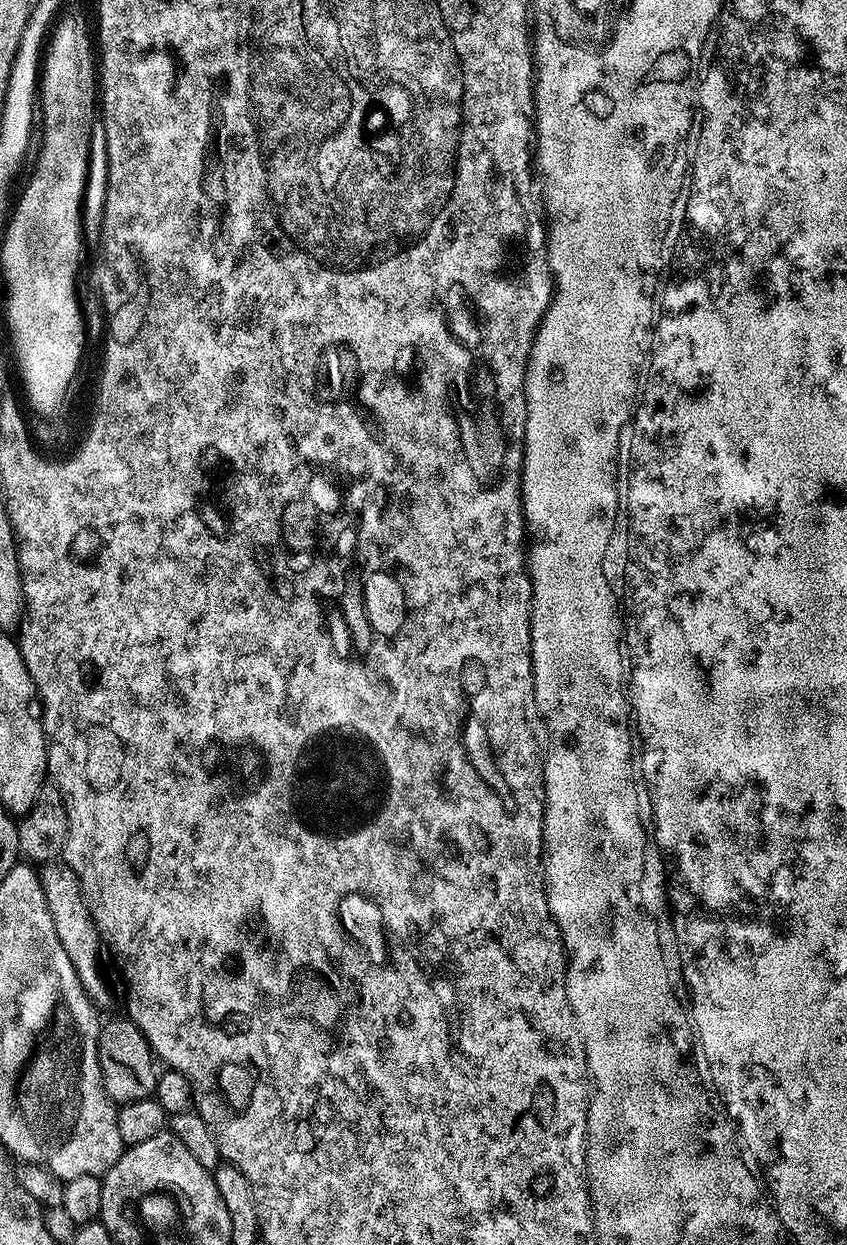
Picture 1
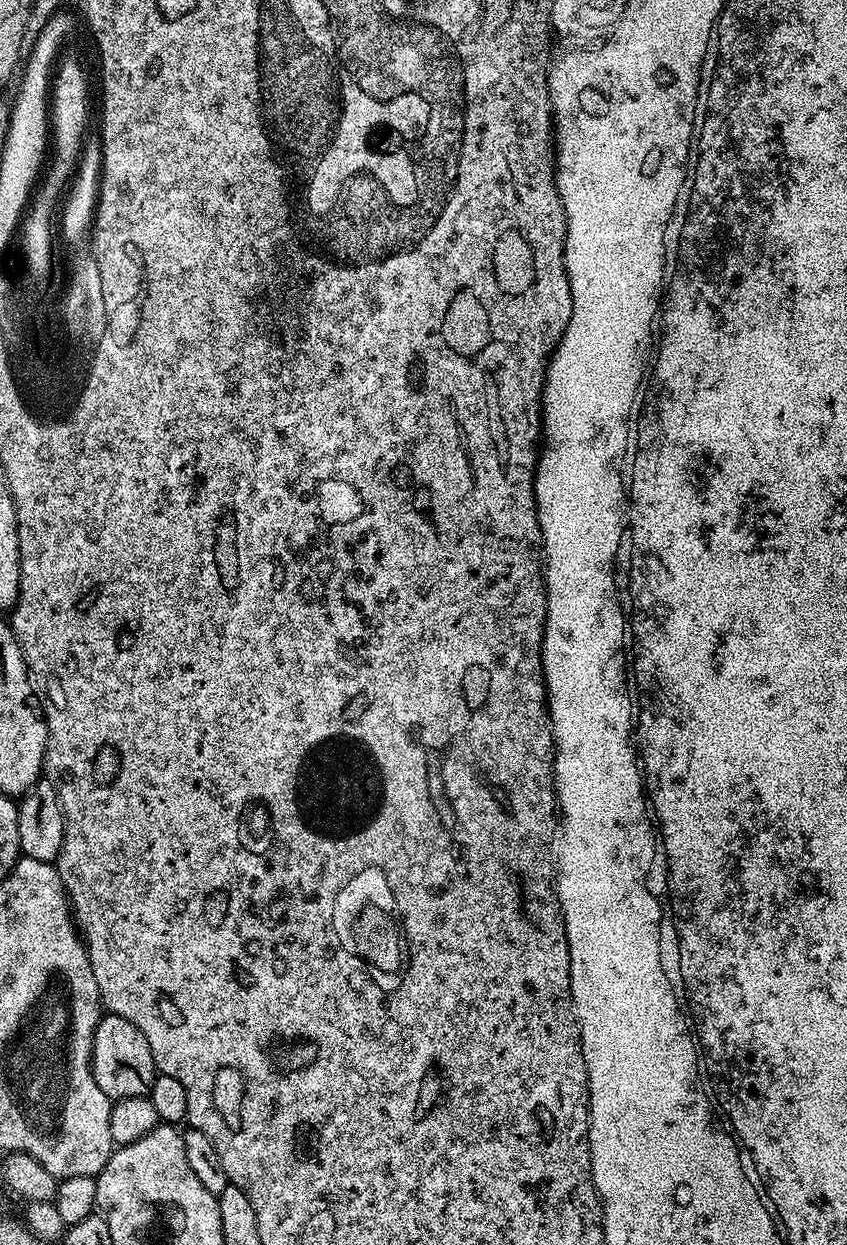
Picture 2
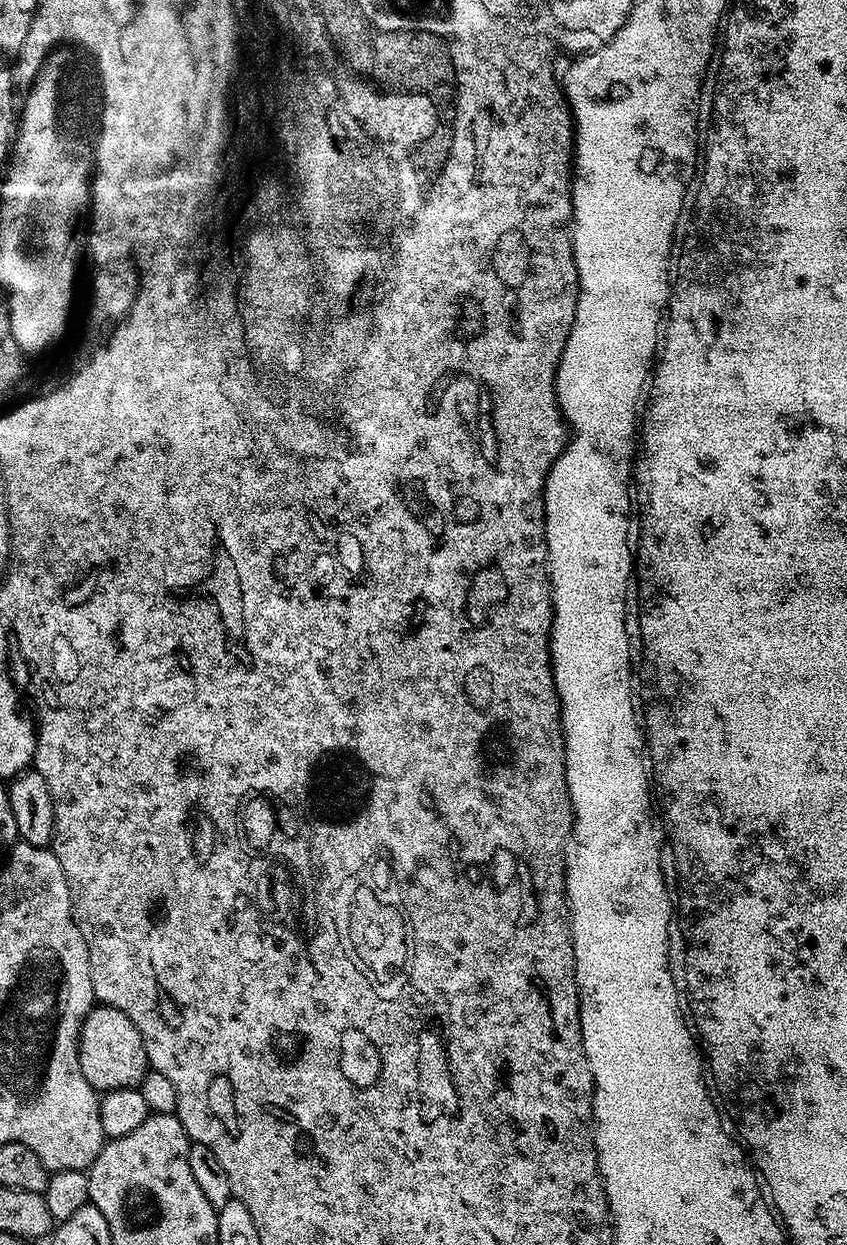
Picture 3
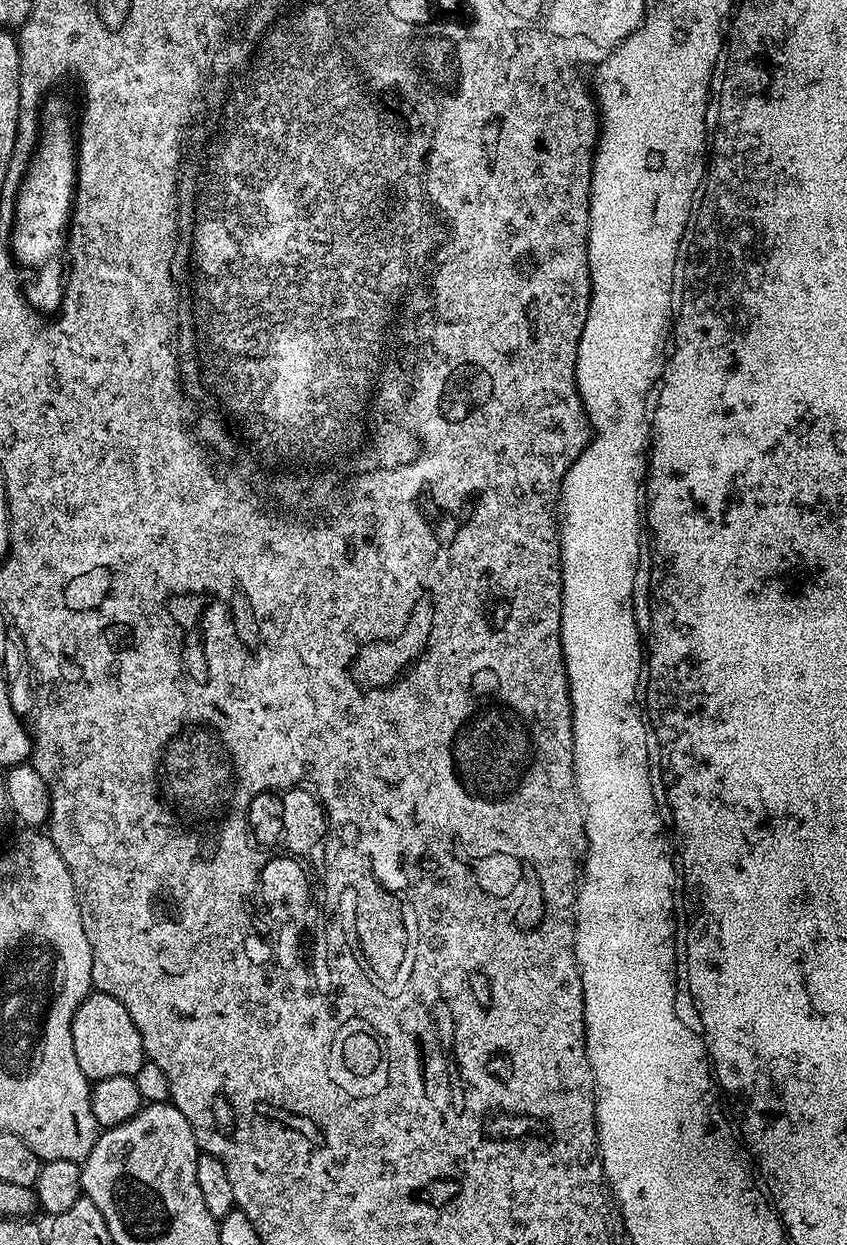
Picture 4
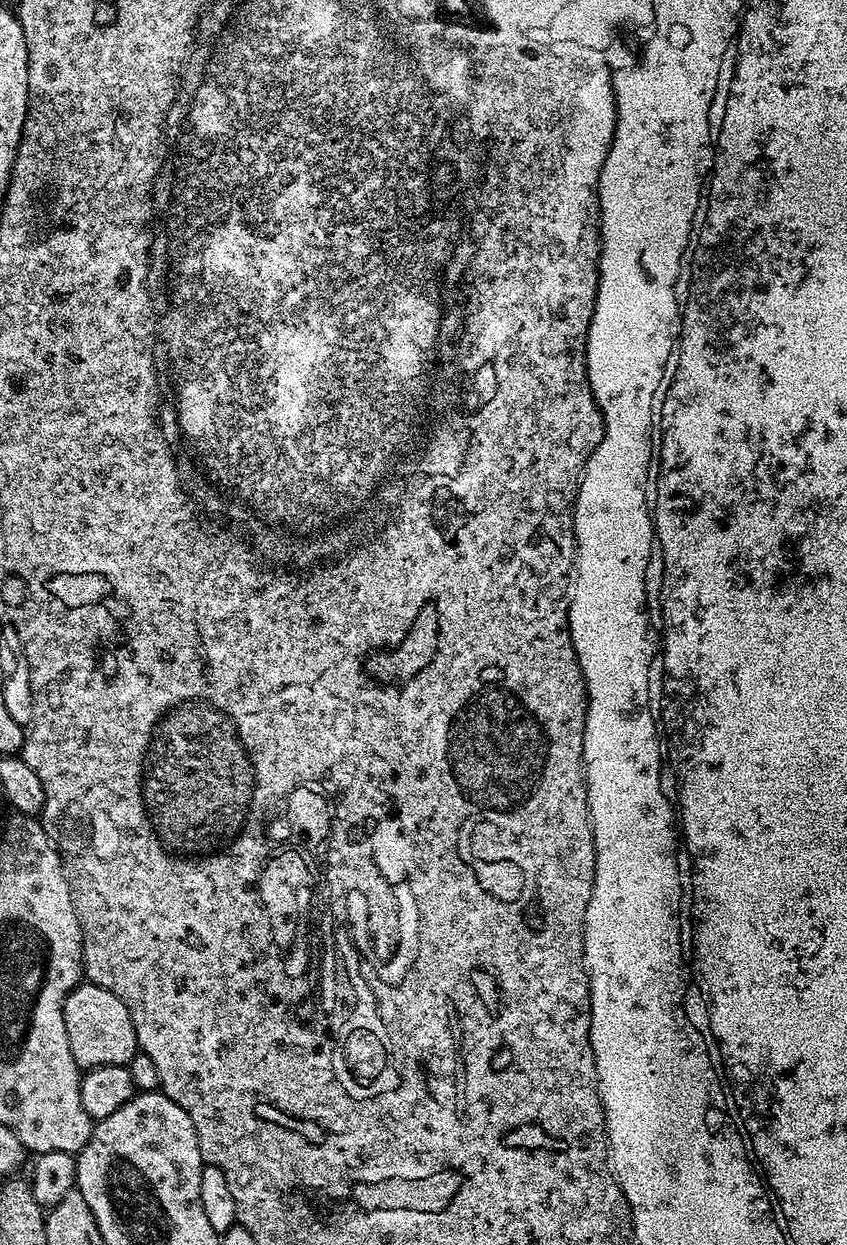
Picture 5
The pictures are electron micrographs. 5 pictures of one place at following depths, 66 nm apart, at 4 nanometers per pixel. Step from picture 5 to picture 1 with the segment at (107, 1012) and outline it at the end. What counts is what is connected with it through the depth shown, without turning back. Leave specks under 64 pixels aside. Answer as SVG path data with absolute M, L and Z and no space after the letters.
M123 1019L112 1020L108 1025L105 1023L98 1041L98 1062L104 1089L117 1106L149 1099L155 1093L158 1075L158 1064L152 1047L148 1045L148 1039L131 1019Z

